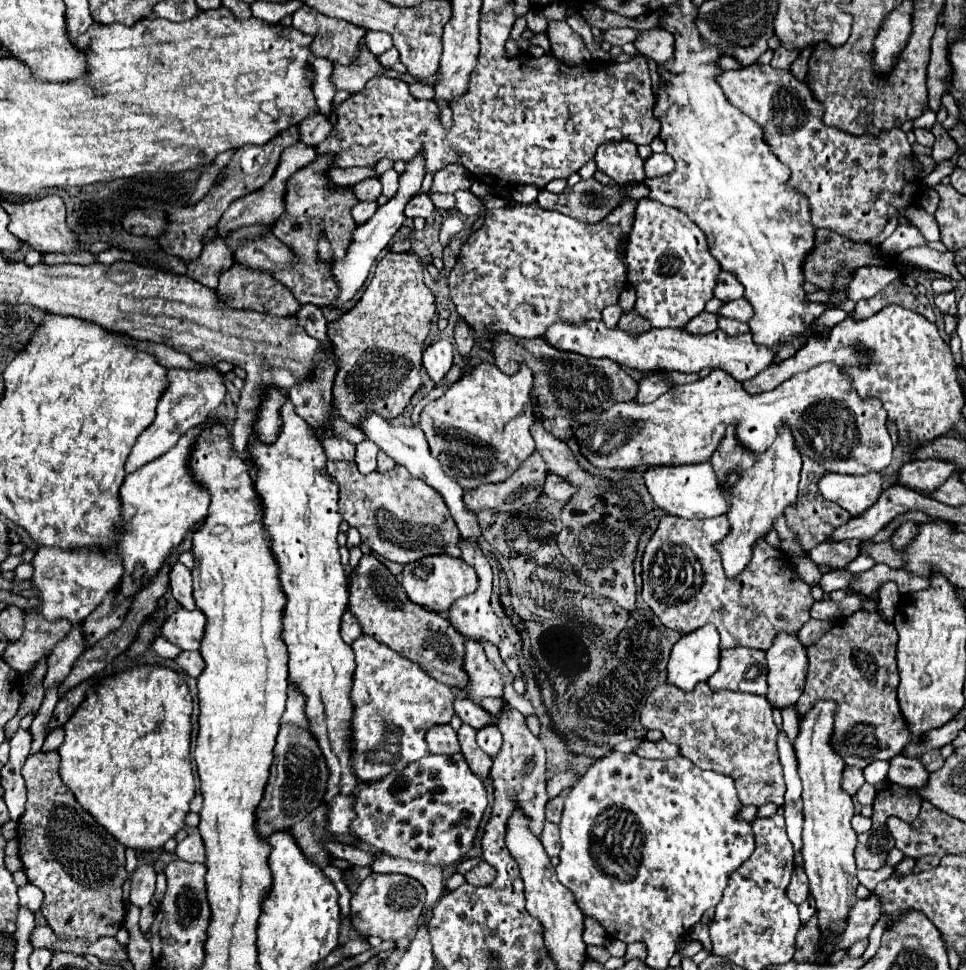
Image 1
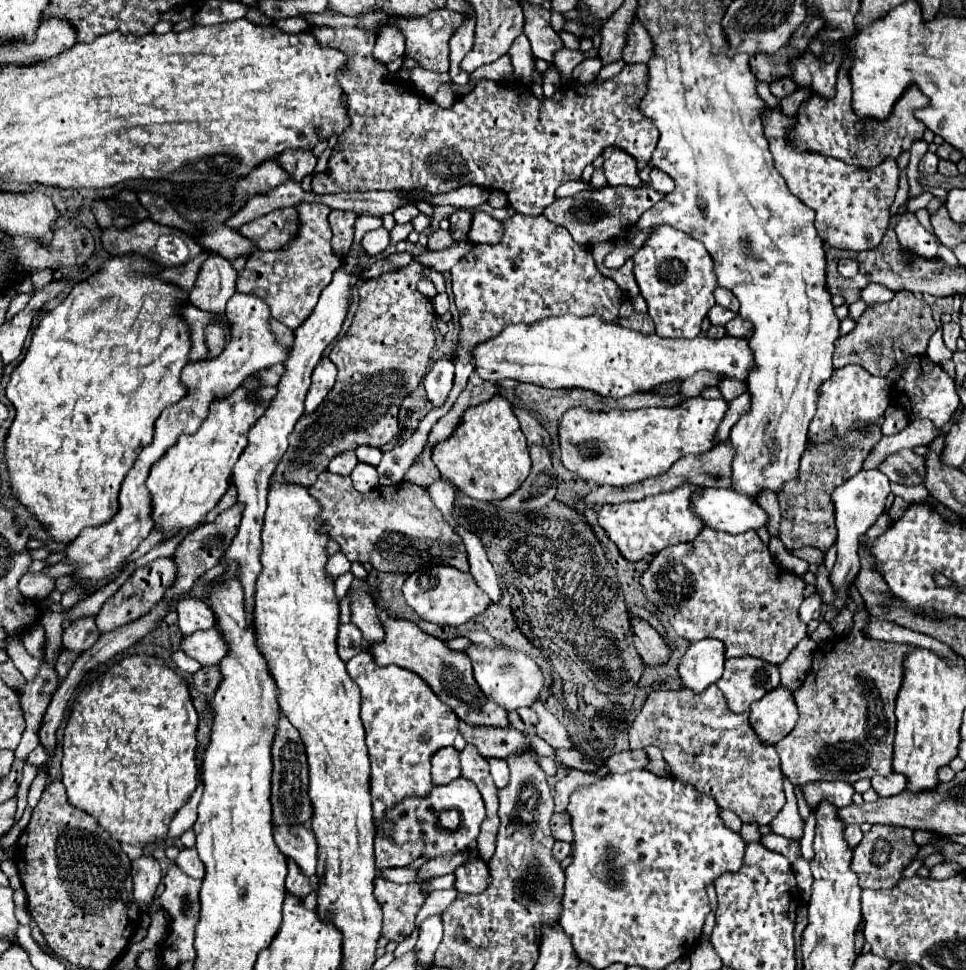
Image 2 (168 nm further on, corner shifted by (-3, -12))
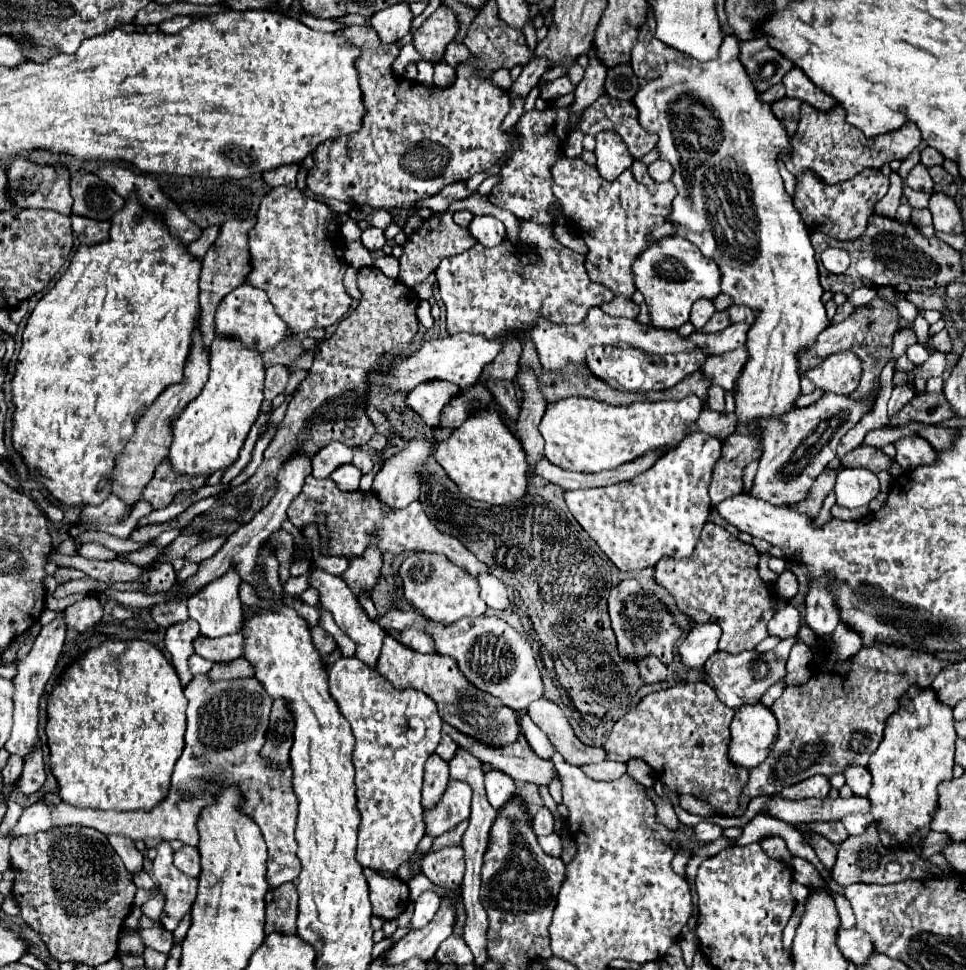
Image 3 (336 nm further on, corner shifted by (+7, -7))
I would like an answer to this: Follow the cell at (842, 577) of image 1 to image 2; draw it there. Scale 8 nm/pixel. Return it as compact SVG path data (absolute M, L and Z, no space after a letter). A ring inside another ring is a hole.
M813 592L811 596L807 596L805 602L803 602L801 608L799 608L801 620L803 620L803 622L809 622L809 620L813 620L813 618L819 618L821 606L823 606L823 600L821 600L819 592Z

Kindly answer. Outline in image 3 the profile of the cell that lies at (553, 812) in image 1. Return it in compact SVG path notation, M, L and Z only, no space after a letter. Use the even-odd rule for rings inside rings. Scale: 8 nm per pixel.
M541 807L533 815L533 831L535 831L535 835L551 835L553 833L553 815L547 807Z

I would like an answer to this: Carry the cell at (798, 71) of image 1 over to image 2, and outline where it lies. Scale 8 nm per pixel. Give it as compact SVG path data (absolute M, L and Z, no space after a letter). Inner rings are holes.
M797 88L793 94L789 94L789 96L785 96L785 98L781 100L781 110L783 110L787 116L795 116L799 104L801 104L803 100L807 100L809 94L811 94L811 92L809 92L807 88Z

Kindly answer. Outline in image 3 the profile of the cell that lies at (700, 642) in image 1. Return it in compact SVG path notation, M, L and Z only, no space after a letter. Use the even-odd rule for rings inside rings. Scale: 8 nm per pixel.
M715 623L695 625L689 631L689 635L685 637L685 641L679 645L683 663L687 667L701 669L705 665L705 661L717 651L719 637L721 637L721 631L719 631L719 625L715 625Z

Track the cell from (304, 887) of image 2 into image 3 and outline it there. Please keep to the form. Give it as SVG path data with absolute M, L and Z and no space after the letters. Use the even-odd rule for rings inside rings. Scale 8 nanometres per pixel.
M285 883L273 889L273 901L267 905L265 935L283 933L293 935L297 921L297 889L293 883Z

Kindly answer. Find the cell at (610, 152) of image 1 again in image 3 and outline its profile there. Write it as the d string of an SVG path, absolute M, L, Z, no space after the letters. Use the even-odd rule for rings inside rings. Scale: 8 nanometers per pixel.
M601 131L597 137L597 147L595 147L595 155L597 155L597 171L603 179L613 181L617 179L625 169L629 169L633 165L633 155L627 151L627 145L623 143L623 139L613 133L613 131Z

